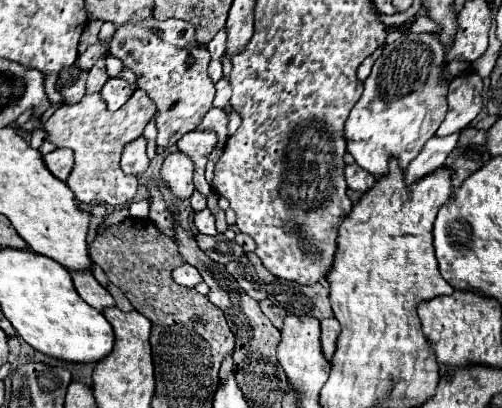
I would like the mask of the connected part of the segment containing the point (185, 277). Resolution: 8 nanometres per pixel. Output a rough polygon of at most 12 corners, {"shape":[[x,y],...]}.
{"shape":[[190,264],[172,270],[174,282],[194,288],[202,282],[200,272]]}

